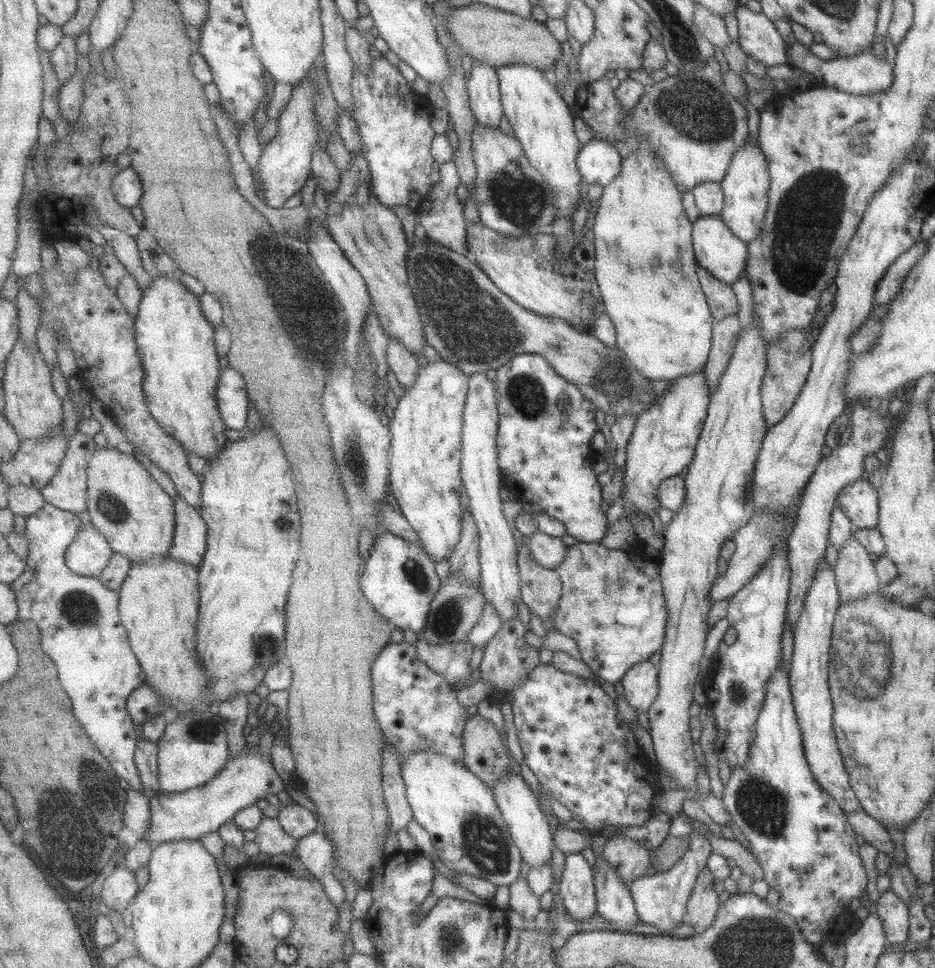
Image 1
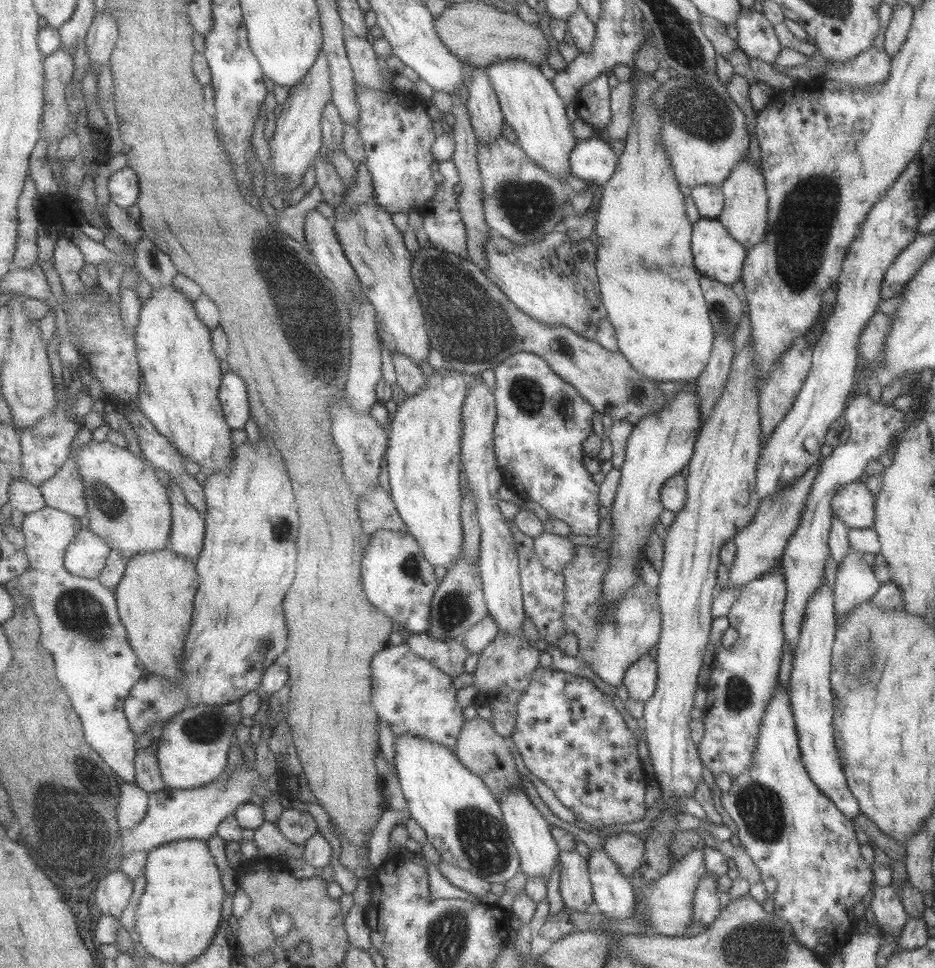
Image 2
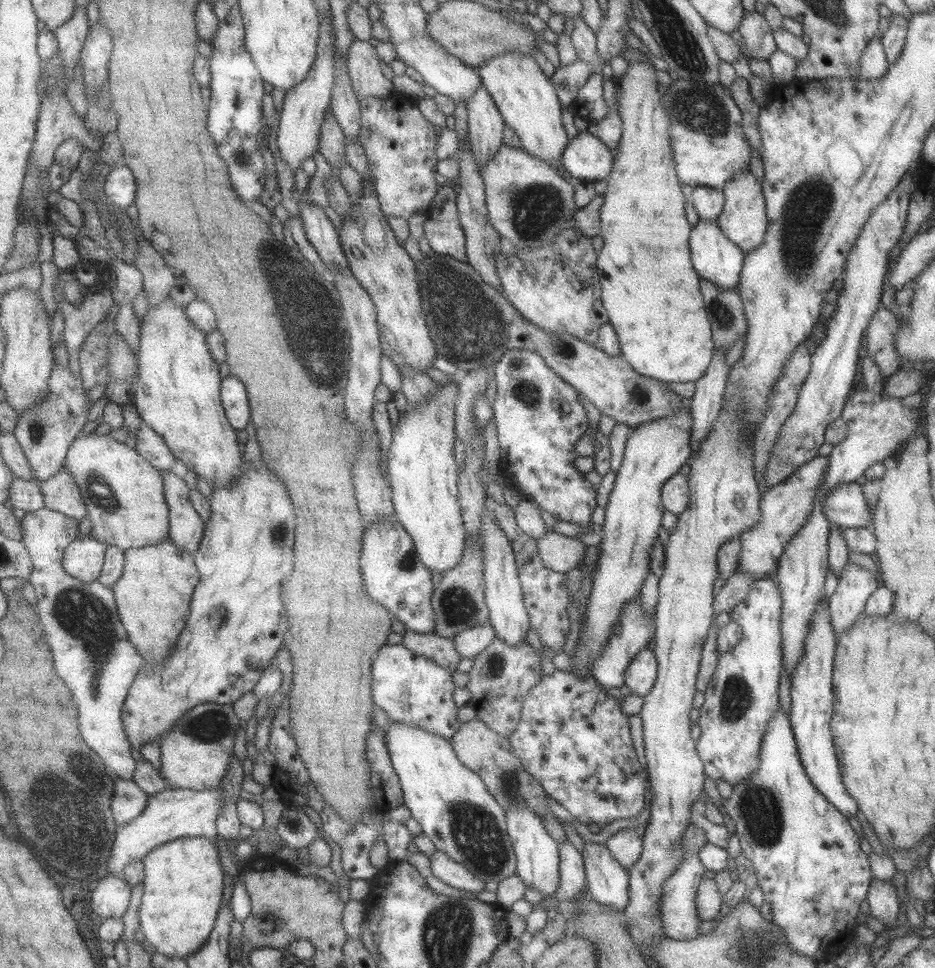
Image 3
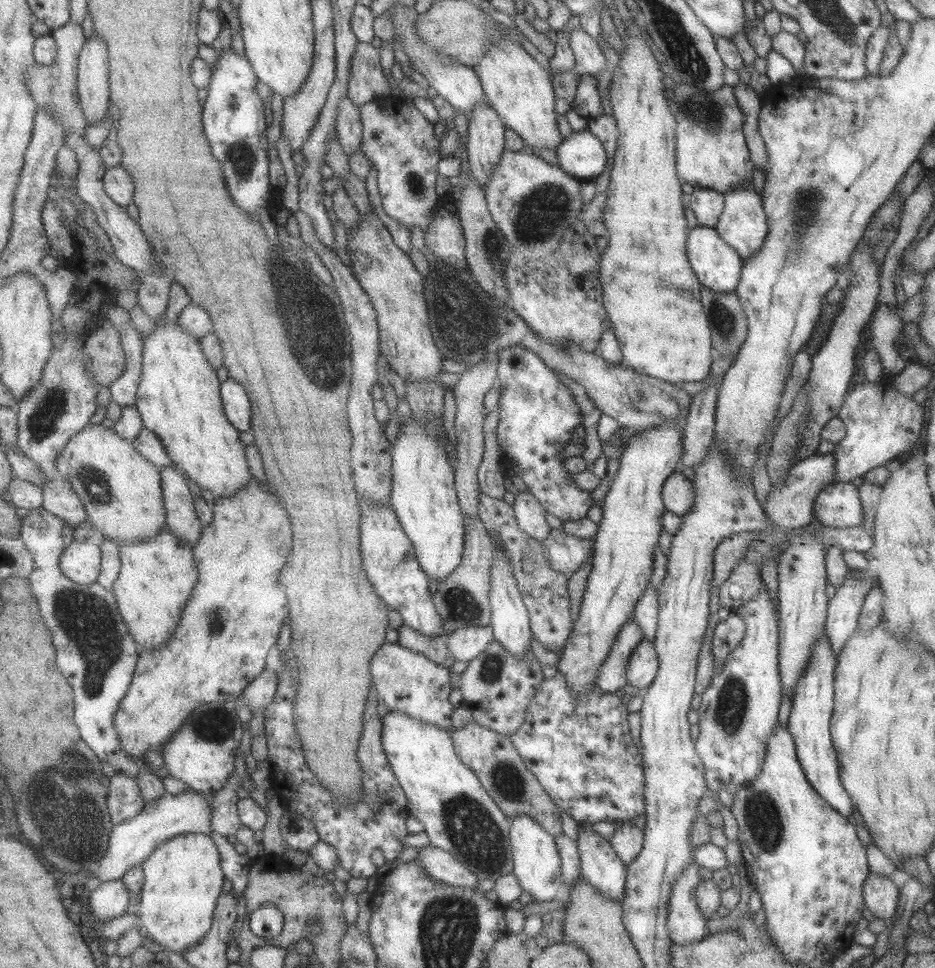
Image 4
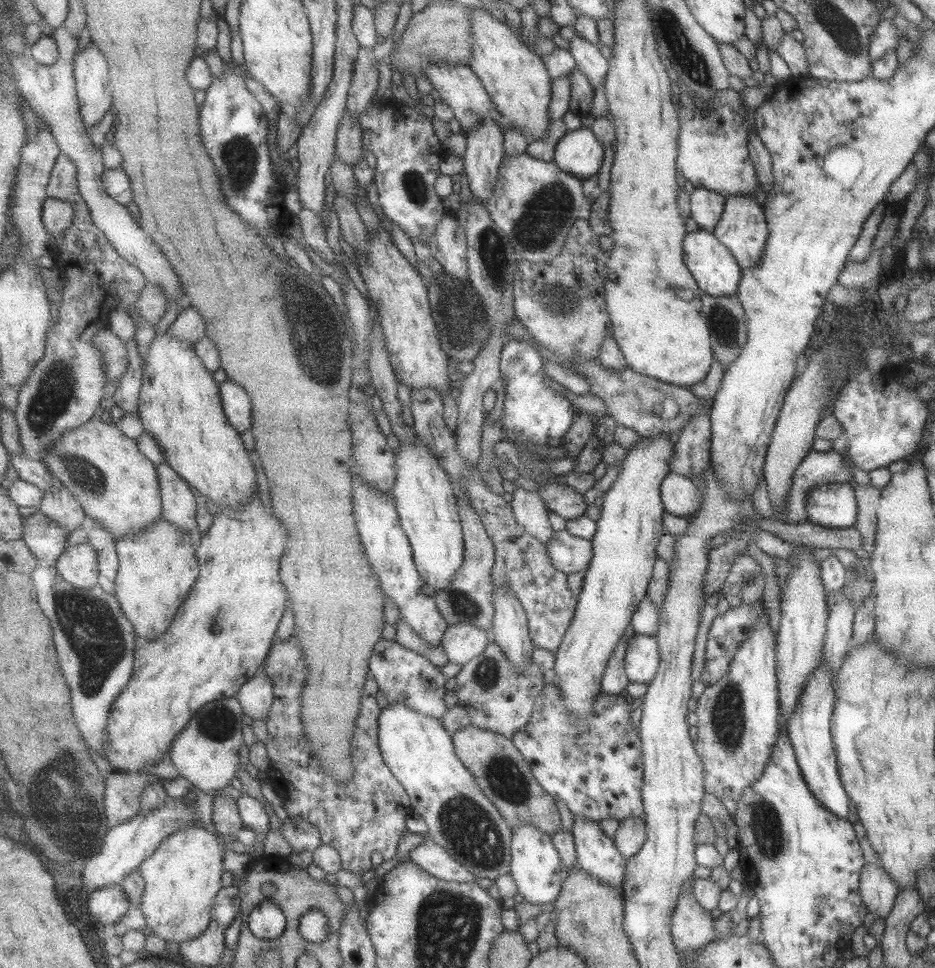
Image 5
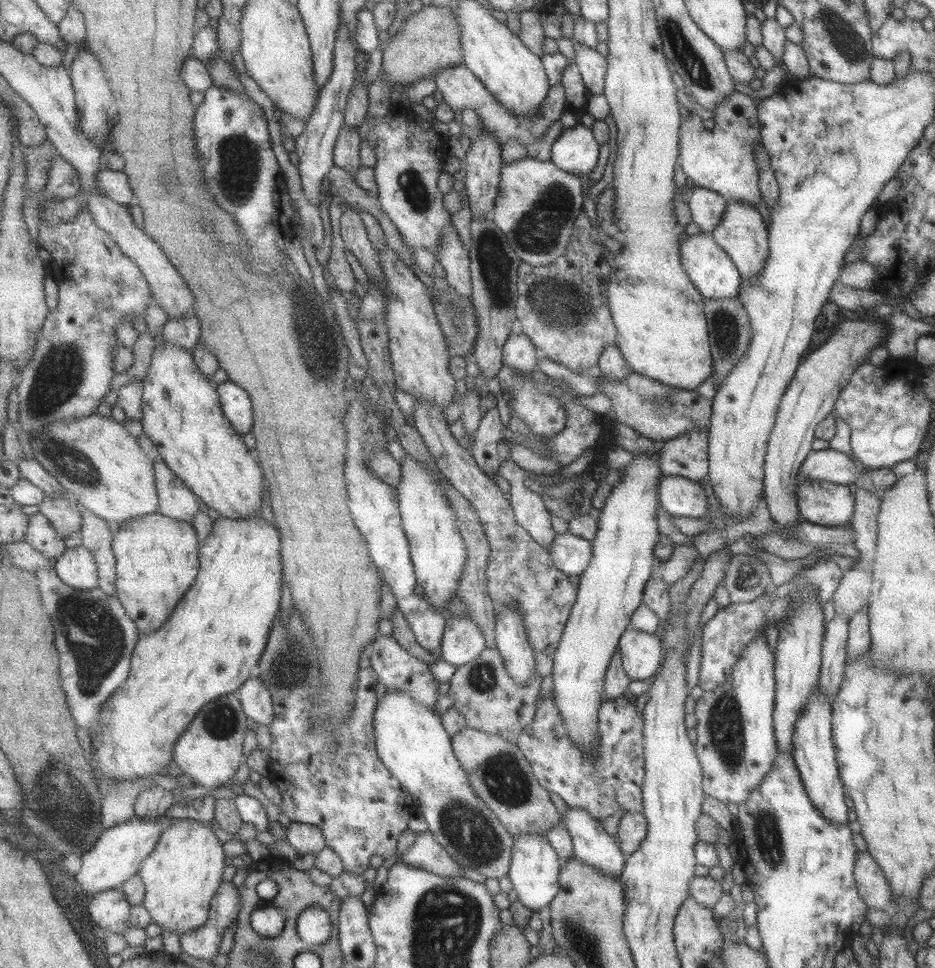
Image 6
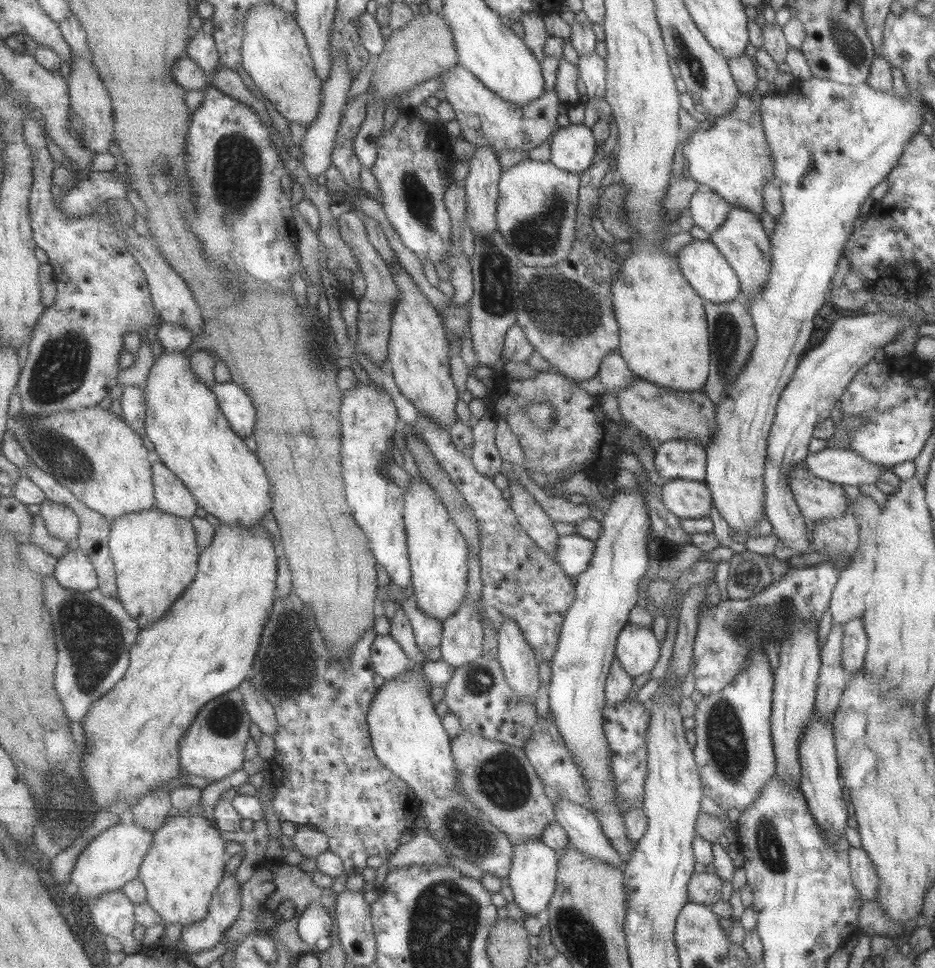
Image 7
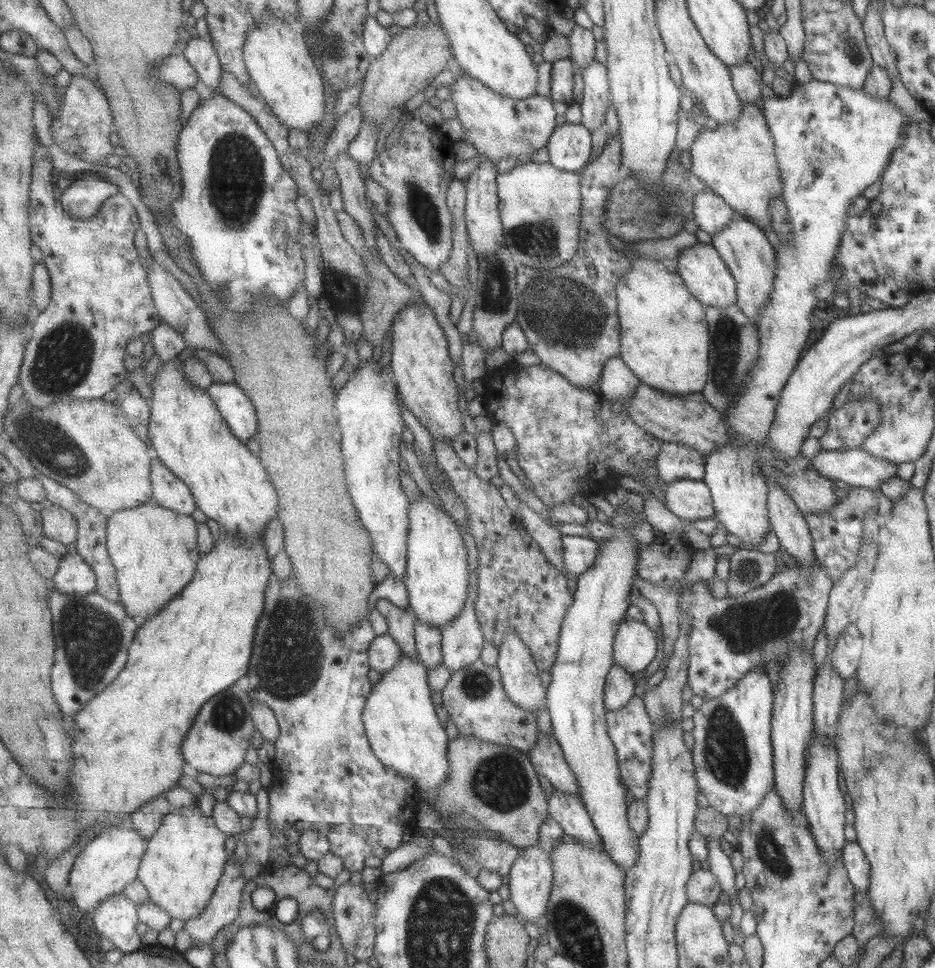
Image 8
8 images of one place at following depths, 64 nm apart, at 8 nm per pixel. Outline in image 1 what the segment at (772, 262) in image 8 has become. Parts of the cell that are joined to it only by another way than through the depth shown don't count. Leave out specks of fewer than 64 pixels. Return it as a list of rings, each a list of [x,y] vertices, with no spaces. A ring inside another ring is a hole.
[[[748,138],[744,147],[738,148],[732,157],[732,163],[722,179],[724,202],[721,217],[730,231],[747,244],[757,240],[762,232],[764,217],[768,208],[768,188],[770,186],[769,161],[760,149],[759,141]]]

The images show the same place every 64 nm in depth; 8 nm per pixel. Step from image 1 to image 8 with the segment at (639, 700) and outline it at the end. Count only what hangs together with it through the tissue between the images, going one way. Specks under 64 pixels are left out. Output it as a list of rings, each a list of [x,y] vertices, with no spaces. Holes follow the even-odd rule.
[[[626,616],[615,636],[614,661],[633,676],[646,670],[658,654],[658,640],[644,621]]]

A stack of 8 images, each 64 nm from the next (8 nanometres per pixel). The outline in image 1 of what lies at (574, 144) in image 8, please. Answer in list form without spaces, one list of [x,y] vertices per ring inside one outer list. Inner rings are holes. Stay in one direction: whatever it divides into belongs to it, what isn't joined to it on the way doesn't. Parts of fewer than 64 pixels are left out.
[[[592,139],[583,144],[578,165],[587,183],[608,186],[623,168],[623,158],[613,144]]]

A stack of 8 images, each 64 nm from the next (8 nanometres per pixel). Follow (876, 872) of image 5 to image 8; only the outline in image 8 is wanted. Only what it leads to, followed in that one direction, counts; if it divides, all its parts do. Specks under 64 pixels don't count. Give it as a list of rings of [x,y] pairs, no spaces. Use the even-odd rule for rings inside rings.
[[[847,841],[842,848],[843,862],[848,871],[848,879],[860,892],[868,893],[870,888],[870,862],[857,842]]]

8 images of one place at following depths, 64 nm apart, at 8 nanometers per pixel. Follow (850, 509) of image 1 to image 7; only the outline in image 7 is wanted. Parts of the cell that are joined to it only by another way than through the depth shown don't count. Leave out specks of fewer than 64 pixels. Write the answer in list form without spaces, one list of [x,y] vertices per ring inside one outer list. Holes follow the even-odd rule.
[[[802,460],[800,464],[796,464],[796,466],[788,472],[788,481],[790,481],[790,487],[792,487],[792,493],[794,493],[794,499],[796,499],[798,508],[807,521],[833,520],[845,516],[850,500],[846,497],[844,487],[814,476],[812,472],[806,468],[805,460]]]

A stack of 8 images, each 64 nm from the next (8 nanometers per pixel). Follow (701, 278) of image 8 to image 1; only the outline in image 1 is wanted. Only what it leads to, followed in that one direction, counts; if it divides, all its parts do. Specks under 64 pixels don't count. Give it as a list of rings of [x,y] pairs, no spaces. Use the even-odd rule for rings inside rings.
[[[700,215],[693,222],[693,250],[698,266],[703,266],[715,278],[732,285],[745,273],[749,249],[744,240],[737,238],[724,223],[721,215]]]

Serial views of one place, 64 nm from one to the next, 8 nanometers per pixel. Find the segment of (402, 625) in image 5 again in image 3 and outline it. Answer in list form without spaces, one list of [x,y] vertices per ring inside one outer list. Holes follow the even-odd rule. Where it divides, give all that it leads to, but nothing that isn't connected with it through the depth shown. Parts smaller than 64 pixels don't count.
[[[407,628],[403,643],[414,652],[432,658],[440,666],[448,668],[450,672],[460,671],[460,662],[464,658],[462,658],[462,653],[458,651],[456,639],[438,633],[416,632],[412,628]]]

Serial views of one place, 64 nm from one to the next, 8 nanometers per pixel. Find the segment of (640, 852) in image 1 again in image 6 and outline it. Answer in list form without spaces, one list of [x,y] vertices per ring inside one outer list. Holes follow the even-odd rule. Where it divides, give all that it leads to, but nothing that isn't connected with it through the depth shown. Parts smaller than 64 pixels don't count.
[[[628,812],[619,822],[616,841],[620,851],[628,859],[634,852],[640,849],[642,840],[647,835],[647,820],[643,812]]]

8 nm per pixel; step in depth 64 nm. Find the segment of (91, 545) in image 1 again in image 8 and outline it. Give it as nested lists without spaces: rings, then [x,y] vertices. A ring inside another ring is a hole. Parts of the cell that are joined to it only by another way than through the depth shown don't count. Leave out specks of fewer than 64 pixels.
[[[70,552],[63,559],[53,581],[60,591],[78,596],[95,593],[98,588],[96,569],[88,564],[80,552]]]

